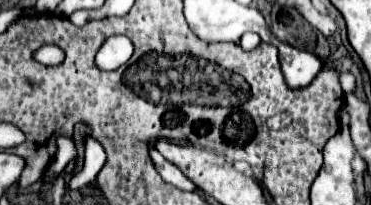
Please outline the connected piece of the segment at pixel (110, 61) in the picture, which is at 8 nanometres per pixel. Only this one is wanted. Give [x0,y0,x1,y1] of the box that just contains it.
[95,35,133,71]

